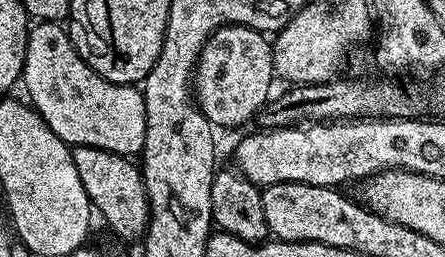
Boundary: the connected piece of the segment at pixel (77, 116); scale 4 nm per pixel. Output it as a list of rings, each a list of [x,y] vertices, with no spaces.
[[[37,21],[30,28],[21,76],[33,108],[66,145],[102,148],[128,158],[144,149],[147,119],[141,89],[116,85],[98,75],[73,46],[64,24]]]

